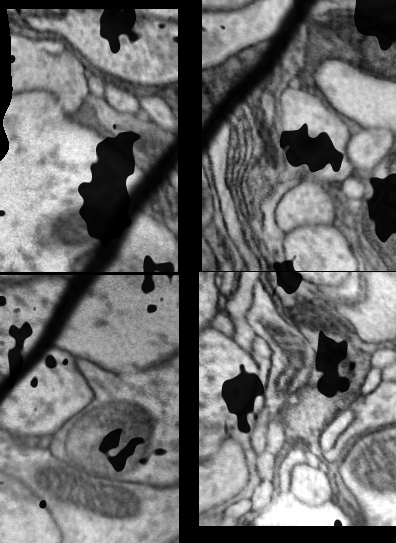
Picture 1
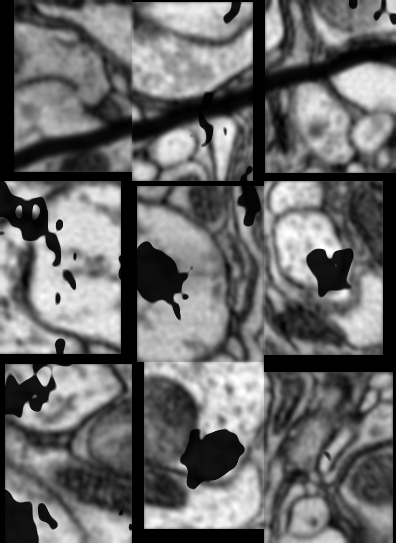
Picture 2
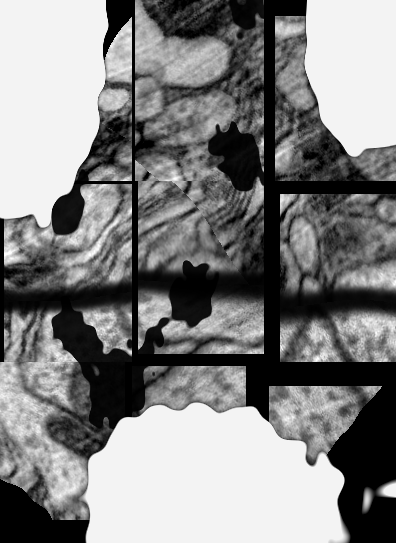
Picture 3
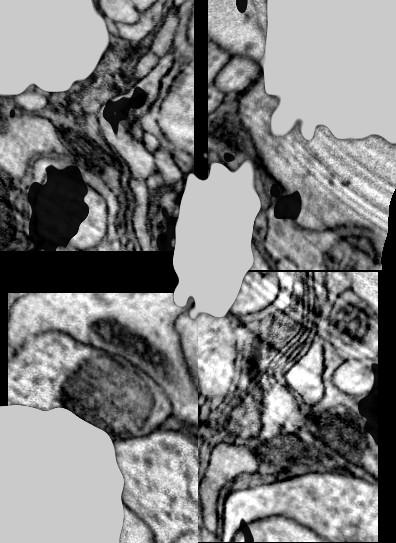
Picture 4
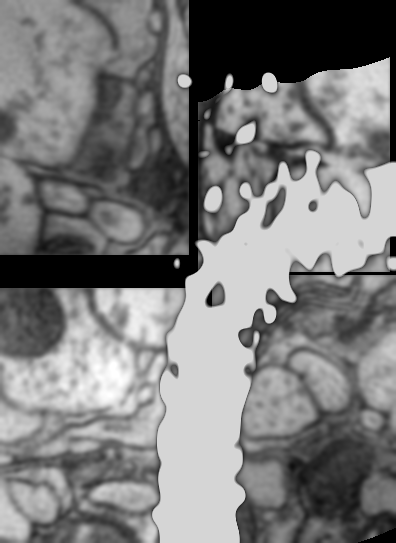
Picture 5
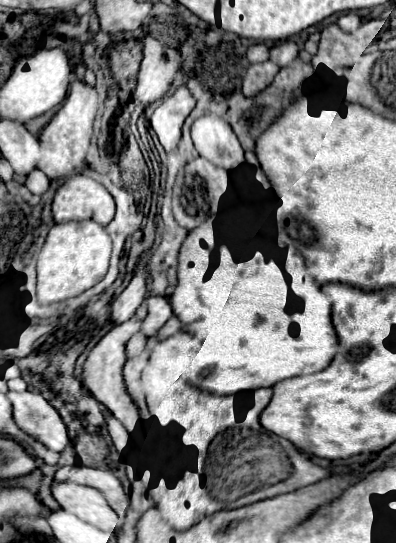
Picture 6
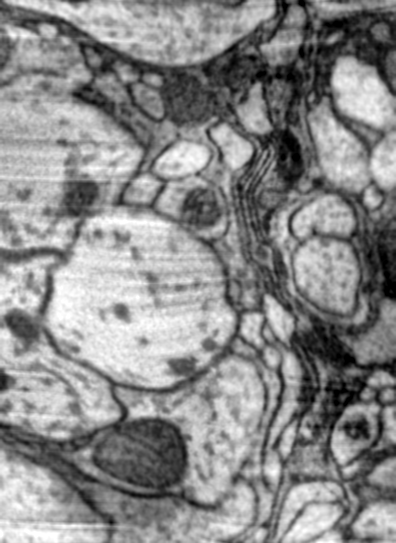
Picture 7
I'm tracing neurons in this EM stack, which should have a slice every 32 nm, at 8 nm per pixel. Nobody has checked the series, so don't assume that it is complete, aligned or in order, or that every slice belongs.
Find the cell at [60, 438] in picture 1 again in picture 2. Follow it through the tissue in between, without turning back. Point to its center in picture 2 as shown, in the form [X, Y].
[79, 444]

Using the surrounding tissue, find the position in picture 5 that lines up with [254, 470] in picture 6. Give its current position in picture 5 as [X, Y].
[7, 304]

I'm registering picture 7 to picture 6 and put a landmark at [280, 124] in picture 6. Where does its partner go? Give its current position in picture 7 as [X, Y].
[121, 135]

